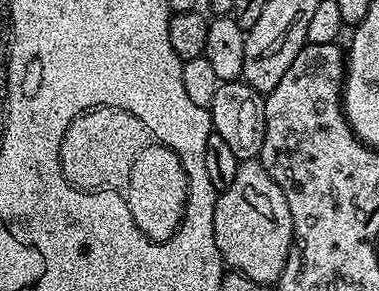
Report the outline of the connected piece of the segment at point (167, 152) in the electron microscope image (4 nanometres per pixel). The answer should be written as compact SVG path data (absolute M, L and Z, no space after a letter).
M168 144L157 145L142 146L140 156L136 156L136 161L132 163L132 172L125 176L124 197L130 221L136 224L136 228L140 228L140 232L144 232L151 242L167 242L182 225L182 215L186 213L188 180L178 152Z

